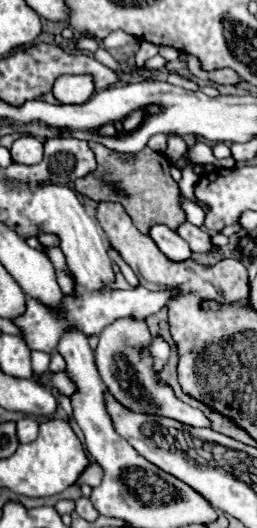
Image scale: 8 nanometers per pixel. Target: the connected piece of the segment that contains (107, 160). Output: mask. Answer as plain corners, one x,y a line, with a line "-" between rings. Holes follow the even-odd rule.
90,141
90,147
96,155
98,167
92,175
74,181
78,193
94,199
96,203
118,201
142,233
148,233
150,225
154,225
154,223
164,223
176,231
176,225
186,221
184,211
180,209
180,199
178,199
180,191
178,191
176,181
170,177
170,161
166,159
166,155
156,153
150,147
144,147
140,153
126,155
126,153
110,151
96,141
-
114,185
118,185
128,195
126,197
116,195

